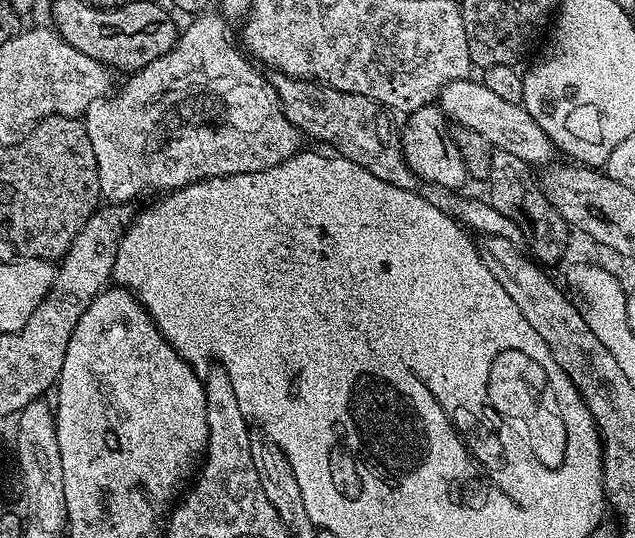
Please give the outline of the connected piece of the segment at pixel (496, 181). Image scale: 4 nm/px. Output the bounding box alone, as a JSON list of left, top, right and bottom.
[486,149,570,265]

